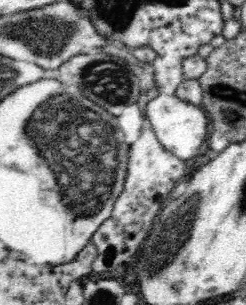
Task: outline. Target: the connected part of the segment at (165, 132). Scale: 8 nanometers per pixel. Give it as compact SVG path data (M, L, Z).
M160 92L147 103L147 117L153 125L159 140L181 160L195 158L203 148L210 129L210 118L202 105L191 104L178 98L175 93Z

